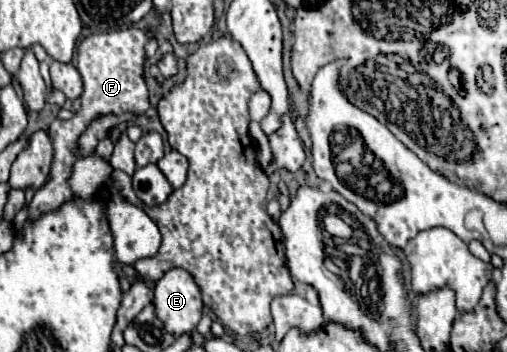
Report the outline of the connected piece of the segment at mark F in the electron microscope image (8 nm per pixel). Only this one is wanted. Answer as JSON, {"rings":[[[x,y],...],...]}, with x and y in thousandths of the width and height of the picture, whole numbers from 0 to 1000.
{"rings":[[[249,77],[209,94],[185,94],[170,105],[154,134],[154,173],[150,196],[166,224],[166,264],[158,276],[158,310],[146,321],[142,338],[122,344],[107,338],[99,349],[95,384],[107,412],[107,463],[99,480],[95,520],[67,548],[67,565],[55,588],[55,622],[75,622],[75,611],[91,611],[91,599],[114,599],[122,577],[146,565],[138,537],[138,497],[146,463],[162,446],[158,429],[158,389],[201,327],[237,327],[241,318],[260,318],[266,327],[284,324],[292,310],[292,247],[284,230],[288,196],[288,122],[296,116],[292,88],[276,77]]]}

